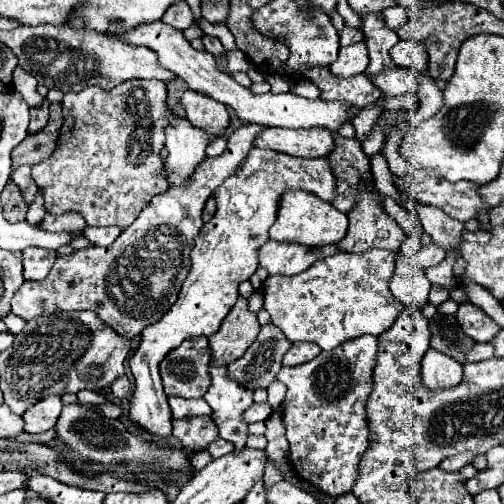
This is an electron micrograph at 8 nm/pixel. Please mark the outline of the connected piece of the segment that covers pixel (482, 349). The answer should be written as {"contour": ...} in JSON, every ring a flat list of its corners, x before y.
{"contour":[[476,343,466,355,466,361,484,361,490,357,494,357,494,347,490,343]]}

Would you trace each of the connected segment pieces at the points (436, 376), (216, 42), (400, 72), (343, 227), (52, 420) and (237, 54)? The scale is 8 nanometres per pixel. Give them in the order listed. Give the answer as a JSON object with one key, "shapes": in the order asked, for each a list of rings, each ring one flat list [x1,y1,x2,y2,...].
{"shapes":[[[428,349,422,359,422,381,428,389,454,387,462,381,462,365,436,349]],[[206,35,206,37,202,37,202,39,204,39,204,47,206,47,208,53,212,53,214,57,222,57,222,55,224,55,224,47,222,47,220,39,210,37,210,35]],[[394,67,386,73,378,73,372,77,372,83,384,93,384,95,406,95,414,93,418,89,418,83,414,79,414,73,410,69]],[[290,189,284,193,284,197,280,197,278,219,270,229,270,239,286,241,286,243,300,243,308,247,322,247,322,245,340,243,346,231,348,231,346,213,334,209,328,201,322,201,320,197,314,197,300,189]],[[46,397,40,403,32,405,22,417,26,423,26,433,44,433,52,429,56,425,60,411,62,411,60,397]],[[228,51,226,59,228,59,228,71,230,73,234,73,234,71,248,71,252,67,252,63,248,61,248,57,242,51]]]}

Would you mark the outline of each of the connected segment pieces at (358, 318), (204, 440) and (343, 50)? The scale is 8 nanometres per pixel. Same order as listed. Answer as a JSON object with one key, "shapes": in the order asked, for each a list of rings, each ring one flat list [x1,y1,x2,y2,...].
{"shapes":[[[382,249,338,253,292,277,270,275,264,281,264,309,290,343,310,341,318,343,322,351,332,351,344,341,366,333,382,335,404,309,388,289,394,257,394,253]],[[188,417,172,421,172,435,190,451,204,451,210,441,218,439,218,429,210,417]],[[354,43,348,47,340,47,338,59,330,65,330,71,336,77,354,77,358,73,364,73,368,65,368,53,364,43]]]}

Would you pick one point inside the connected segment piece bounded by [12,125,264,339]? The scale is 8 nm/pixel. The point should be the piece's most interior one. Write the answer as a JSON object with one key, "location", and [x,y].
{"location":[155,250]}

